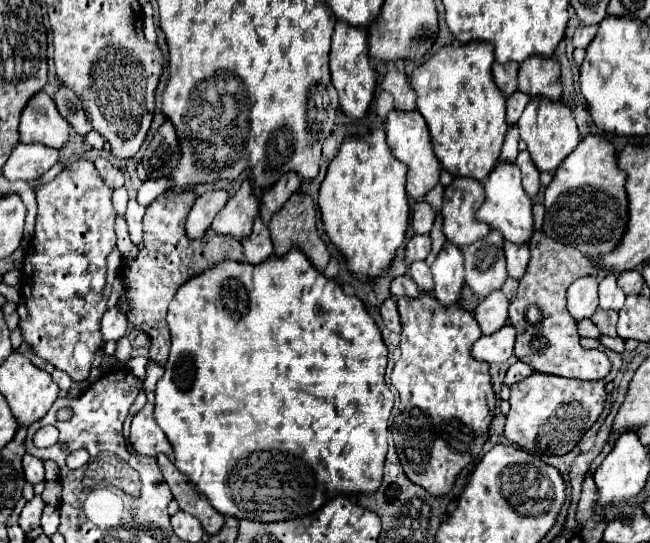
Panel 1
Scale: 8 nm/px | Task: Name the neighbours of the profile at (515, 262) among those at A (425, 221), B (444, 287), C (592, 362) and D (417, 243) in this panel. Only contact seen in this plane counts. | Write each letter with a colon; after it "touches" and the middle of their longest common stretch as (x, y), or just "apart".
A: apart
B: apart
C: touches (528, 263)
D: apart

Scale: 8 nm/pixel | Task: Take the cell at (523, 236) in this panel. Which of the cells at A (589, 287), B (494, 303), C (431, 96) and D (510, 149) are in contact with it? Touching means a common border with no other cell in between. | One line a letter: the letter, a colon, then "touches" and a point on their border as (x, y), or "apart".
A: apart
B: apart
C: touches (490, 171)
D: touches (506, 162)

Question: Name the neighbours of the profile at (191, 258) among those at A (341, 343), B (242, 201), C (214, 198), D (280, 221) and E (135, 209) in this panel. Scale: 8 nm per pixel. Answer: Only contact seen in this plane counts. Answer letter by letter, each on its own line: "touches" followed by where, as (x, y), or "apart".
A: touches (175, 294)
B: touches (225, 235)
C: touches (185, 222)
D: apart
E: touches (142, 228)

